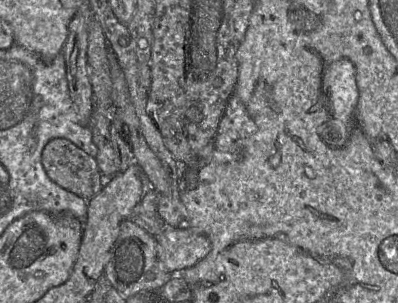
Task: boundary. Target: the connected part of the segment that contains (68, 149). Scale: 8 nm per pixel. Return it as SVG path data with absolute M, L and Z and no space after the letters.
M64 138L51 139L42 151L48 177L60 187L90 200L104 184L95 157Z

